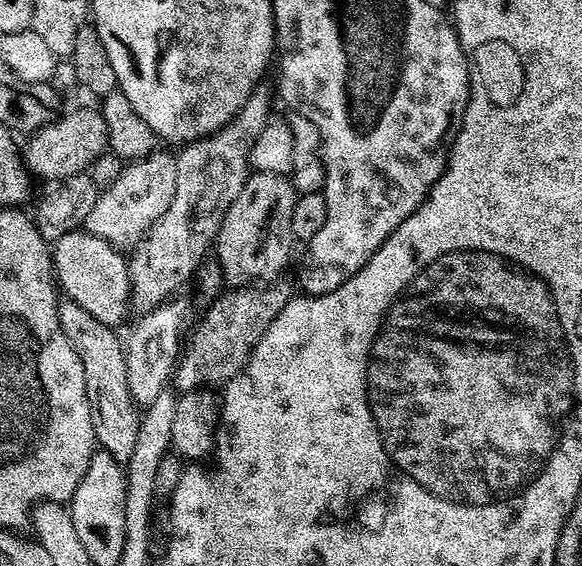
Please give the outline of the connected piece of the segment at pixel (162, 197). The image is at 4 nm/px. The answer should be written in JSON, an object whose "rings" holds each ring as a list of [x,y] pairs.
{"rings":[[[155,151],[139,161],[123,164],[116,183],[105,186],[99,192],[96,204],[88,214],[85,232],[102,237],[109,245],[126,247],[145,235],[168,211],[168,203],[172,203],[172,195],[176,195],[176,163],[175,154]]]}

